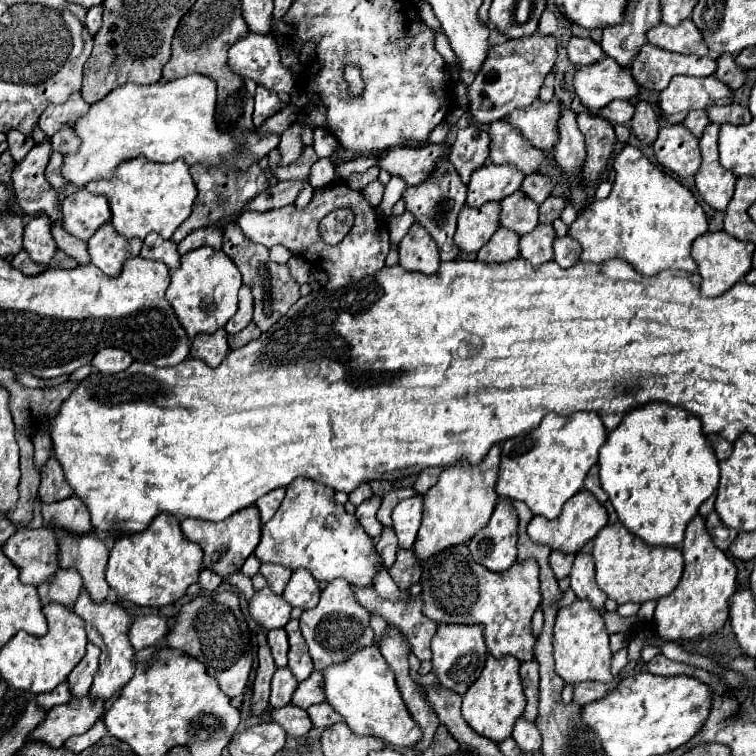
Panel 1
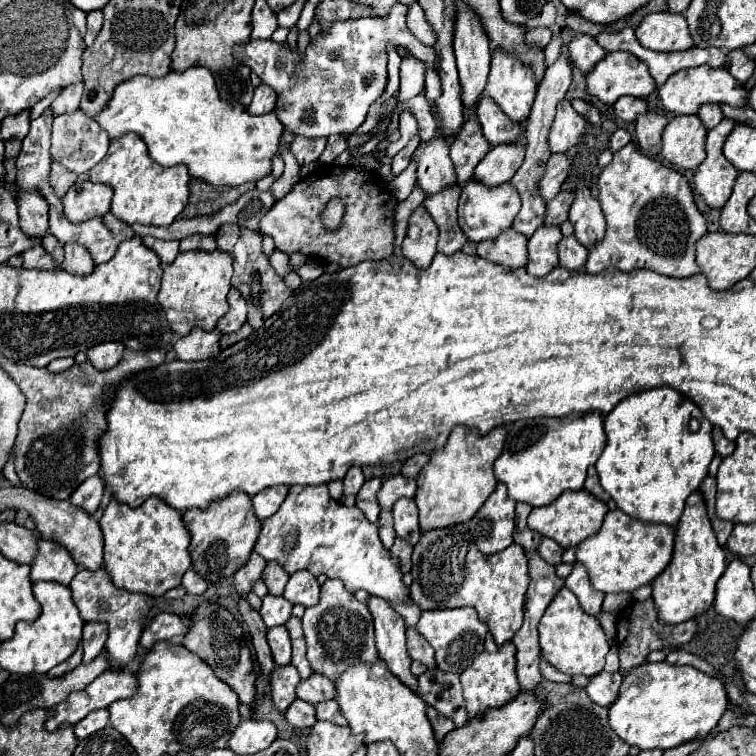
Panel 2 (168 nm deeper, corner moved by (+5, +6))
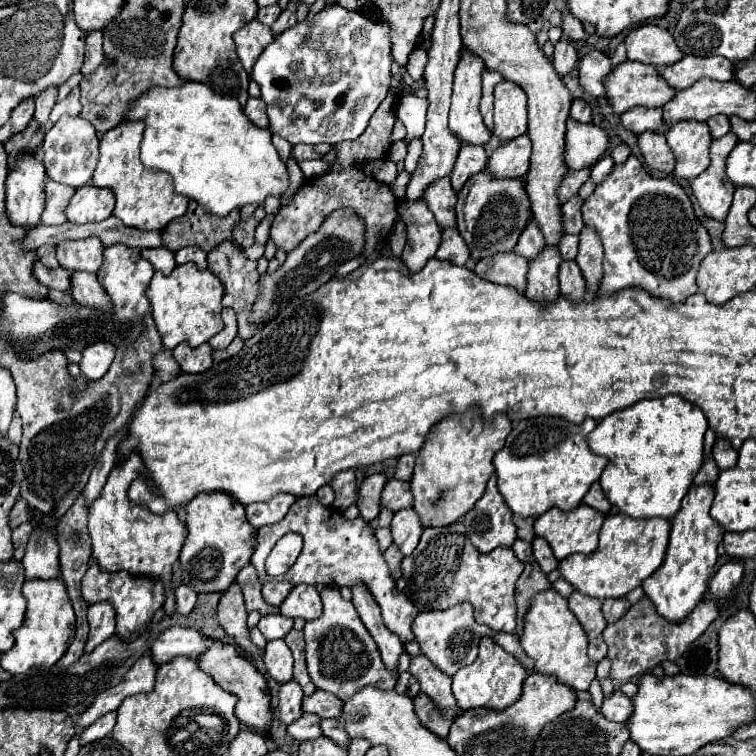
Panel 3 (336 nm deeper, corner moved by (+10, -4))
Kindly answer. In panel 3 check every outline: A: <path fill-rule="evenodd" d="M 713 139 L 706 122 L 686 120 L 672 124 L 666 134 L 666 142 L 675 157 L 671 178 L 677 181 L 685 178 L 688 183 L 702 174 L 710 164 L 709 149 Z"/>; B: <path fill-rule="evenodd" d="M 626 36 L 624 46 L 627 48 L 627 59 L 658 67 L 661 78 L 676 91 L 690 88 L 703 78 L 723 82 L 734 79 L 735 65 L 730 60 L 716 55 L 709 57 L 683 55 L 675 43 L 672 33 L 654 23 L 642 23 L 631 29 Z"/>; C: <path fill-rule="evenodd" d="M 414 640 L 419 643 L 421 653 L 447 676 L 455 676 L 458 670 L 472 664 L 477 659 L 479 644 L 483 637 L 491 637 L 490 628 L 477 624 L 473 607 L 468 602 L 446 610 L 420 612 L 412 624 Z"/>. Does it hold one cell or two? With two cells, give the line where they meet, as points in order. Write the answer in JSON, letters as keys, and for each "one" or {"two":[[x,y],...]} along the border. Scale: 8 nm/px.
{"A":"one","B":{"two":[[684,55],[677,61],[659,68]]},"C":"one"}

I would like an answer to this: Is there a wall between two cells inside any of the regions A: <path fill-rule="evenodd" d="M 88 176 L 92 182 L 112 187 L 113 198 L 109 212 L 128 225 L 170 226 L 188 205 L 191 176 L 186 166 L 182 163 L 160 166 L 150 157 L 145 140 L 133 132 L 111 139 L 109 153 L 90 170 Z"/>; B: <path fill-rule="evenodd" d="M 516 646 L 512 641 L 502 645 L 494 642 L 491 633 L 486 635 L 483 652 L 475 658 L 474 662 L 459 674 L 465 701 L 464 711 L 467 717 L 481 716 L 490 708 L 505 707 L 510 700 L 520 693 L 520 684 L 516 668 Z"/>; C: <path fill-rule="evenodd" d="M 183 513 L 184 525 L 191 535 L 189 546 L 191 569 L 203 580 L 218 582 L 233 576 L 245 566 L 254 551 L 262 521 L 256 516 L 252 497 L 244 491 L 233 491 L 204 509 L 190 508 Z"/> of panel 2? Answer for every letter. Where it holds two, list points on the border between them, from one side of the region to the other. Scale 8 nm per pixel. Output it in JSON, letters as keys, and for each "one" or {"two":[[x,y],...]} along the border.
{"A":"one","B":"one","C":"one"}

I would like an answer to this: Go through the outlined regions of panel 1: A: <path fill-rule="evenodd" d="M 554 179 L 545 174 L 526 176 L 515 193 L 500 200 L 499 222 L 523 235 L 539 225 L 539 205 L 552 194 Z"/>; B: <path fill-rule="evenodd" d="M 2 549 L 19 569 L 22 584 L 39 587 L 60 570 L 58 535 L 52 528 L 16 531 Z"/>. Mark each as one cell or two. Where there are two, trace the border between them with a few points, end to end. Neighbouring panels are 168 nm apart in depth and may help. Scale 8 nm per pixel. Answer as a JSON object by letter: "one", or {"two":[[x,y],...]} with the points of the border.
{"A":{"two":[[518,190],[522,191],[538,205]]},"B":"one"}

